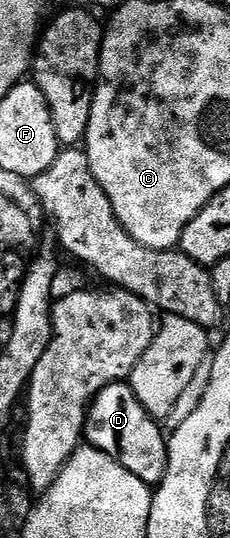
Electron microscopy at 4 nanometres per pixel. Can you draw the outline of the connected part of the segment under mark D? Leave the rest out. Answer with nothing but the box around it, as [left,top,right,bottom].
[84,382,168,486]

